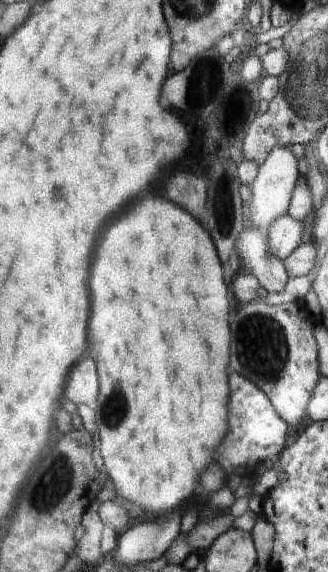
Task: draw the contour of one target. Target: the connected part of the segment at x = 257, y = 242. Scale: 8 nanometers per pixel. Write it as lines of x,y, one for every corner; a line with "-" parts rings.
275,146
270,157
260,167
259,177
253,187
253,200
248,206
246,229
242,231
238,241
237,253
242,261
242,268
255,274
262,287
271,293
283,293
289,285
290,272
286,263
269,253
269,235
275,219
284,216
294,201
295,190
302,181
299,159
291,146

